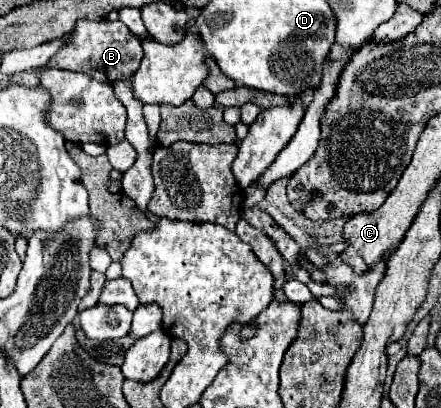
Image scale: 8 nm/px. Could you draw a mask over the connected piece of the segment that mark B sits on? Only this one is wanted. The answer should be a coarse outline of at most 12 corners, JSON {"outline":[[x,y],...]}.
{"outline":[[77,21],[49,67],[115,83],[143,49],[121,21]]}

